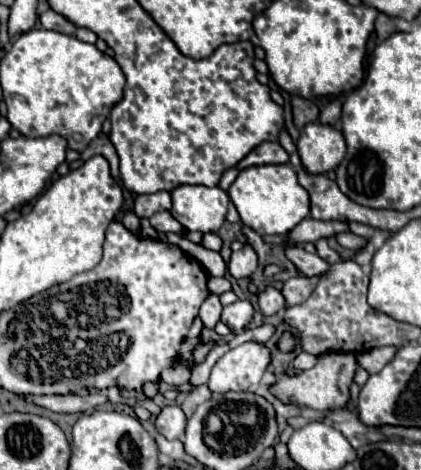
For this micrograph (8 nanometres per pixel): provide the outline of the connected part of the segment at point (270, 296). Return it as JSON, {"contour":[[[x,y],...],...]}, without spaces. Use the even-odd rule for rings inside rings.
{"contour":[[[266,287],[264,291],[258,293],[258,305],[264,315],[276,315],[278,311],[282,311],[286,307],[286,299],[280,289]]]}

